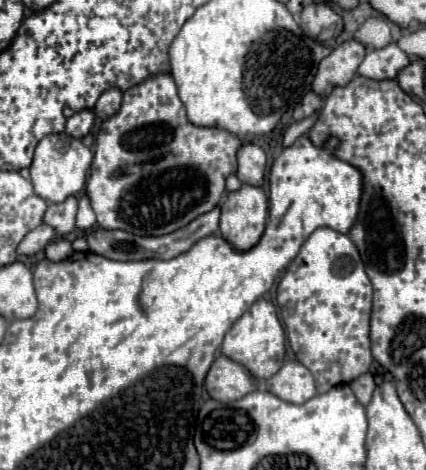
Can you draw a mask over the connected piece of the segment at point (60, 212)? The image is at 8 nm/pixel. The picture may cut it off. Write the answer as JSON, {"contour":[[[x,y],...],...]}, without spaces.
{"contour":[[[74,196],[66,198],[60,204],[50,204],[48,214],[44,214],[44,222],[48,222],[52,228],[56,228],[58,234],[68,234],[74,230],[76,208],[78,208],[78,200]]]}

